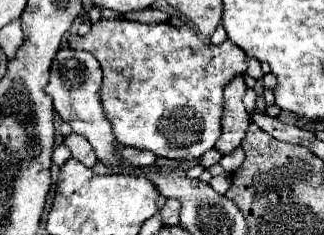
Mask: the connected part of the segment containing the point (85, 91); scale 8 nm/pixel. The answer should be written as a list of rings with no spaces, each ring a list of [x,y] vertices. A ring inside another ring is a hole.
[[[61,48],[55,54],[55,60],[51,64],[51,76],[49,76],[49,84],[45,86],[45,94],[49,94],[53,98],[53,108],[61,116],[61,120],[67,122],[73,128],[73,132],[77,132],[89,140],[89,144],[97,152],[99,162],[113,166],[113,168],[129,168],[131,164],[119,160],[113,154],[113,144],[117,142],[117,138],[111,130],[109,120],[105,118],[105,114],[101,110],[101,102],[97,96],[99,86],[101,86],[101,66],[95,60],[95,56],[89,52],[81,52],[81,50]]]

